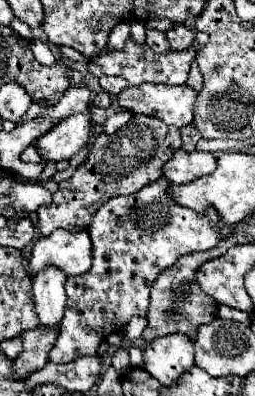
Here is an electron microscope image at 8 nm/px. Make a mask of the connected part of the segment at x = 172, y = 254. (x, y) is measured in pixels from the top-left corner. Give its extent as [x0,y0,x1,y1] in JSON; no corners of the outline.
[50,177,222,363]

